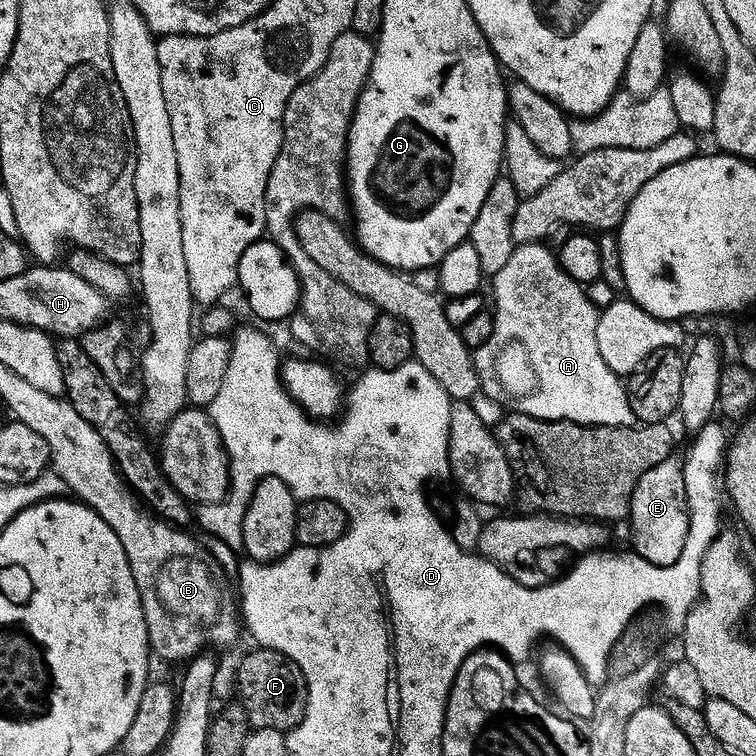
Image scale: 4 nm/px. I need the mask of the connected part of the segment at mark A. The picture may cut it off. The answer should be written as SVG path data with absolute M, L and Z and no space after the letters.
M544 242L534 244L516 244L512 249L510 258L506 261L506 266L498 270L491 277L492 280L492 300L496 303L496 310L491 313L493 320L493 333L481 348L474 352L474 365L477 376L480 379L479 391L485 392L490 398L494 398L499 404L507 406L511 411L530 414L534 418L543 420L573 420L579 424L601 424L602 426L633 426L637 423L634 410L630 410L630 402L625 385L621 377L616 376L602 362L602 354L598 354L598 334L596 333L596 318L598 309L590 302L585 285L574 282L566 270L562 270L557 253L548 249L549 245Z

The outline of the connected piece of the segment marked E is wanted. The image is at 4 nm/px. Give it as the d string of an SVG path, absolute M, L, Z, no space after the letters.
M679 455L667 456L658 466L646 470L634 486L632 501L628 507L627 523L632 523L631 551L654 562L654 566L670 566L678 562L682 546L690 543L688 534L688 495L684 481L684 460Z

